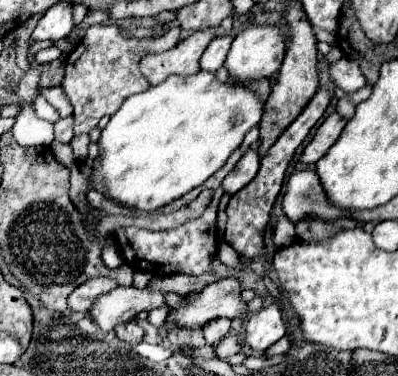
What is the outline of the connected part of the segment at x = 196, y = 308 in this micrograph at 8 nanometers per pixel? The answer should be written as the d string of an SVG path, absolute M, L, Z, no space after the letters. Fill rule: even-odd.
M226 278L204 286L194 298L184 296L170 312L164 328L202 328L216 318L238 318L246 314L246 302L240 300L240 284L236 278Z

